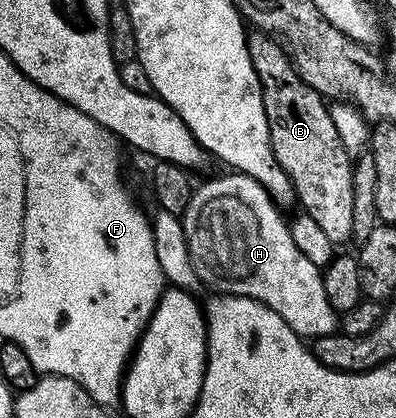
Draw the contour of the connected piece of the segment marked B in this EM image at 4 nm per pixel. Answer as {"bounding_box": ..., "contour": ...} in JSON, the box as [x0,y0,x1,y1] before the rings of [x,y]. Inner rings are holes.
{"bounding_box":[246,31,353,246],"contour":[[[251,31],[246,37],[248,54],[252,58],[252,66],[258,75],[258,81],[262,87],[262,101],[264,102],[264,114],[268,118],[268,130],[270,131],[270,145],[274,161],[284,170],[284,174],[290,179],[290,187],[293,195],[298,195],[302,203],[301,211],[311,216],[320,230],[328,234],[328,238],[334,245],[342,246],[352,236],[352,200],[353,200],[353,167],[352,153],[340,142],[340,133],[332,122],[330,104],[294,69],[290,56],[285,47],[279,41],[269,37],[264,32]]]}

